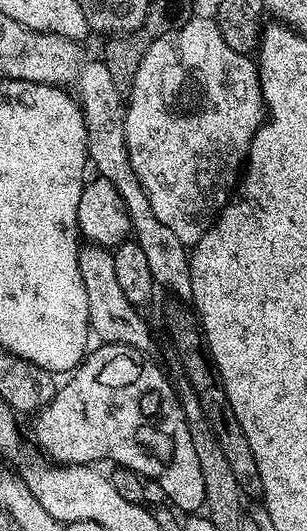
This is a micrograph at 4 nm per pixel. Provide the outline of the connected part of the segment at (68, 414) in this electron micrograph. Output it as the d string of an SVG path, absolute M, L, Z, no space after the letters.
M101 343L95 347L66 378L70 379L58 386L50 403L36 412L33 435L38 445L58 465L97 465L100 459L114 459L117 467L129 467L146 480L154 479L178 512L200 512L205 506L203 473L199 470L199 457L195 457L191 446L191 433L187 433L187 421L174 384L169 384L168 377L149 360L146 352L128 347L126 343Z

